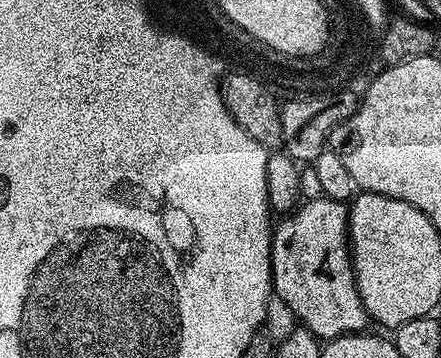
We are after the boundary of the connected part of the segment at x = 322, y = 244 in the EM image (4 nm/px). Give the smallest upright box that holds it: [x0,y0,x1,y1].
[271,197,369,341]

